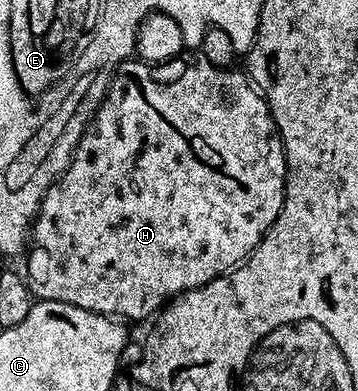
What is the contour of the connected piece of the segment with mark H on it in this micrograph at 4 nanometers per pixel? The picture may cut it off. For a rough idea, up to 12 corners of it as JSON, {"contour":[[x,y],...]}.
{"contour":[[136,58],[46,190],[36,300],[124,322],[284,205],[243,71]]}

